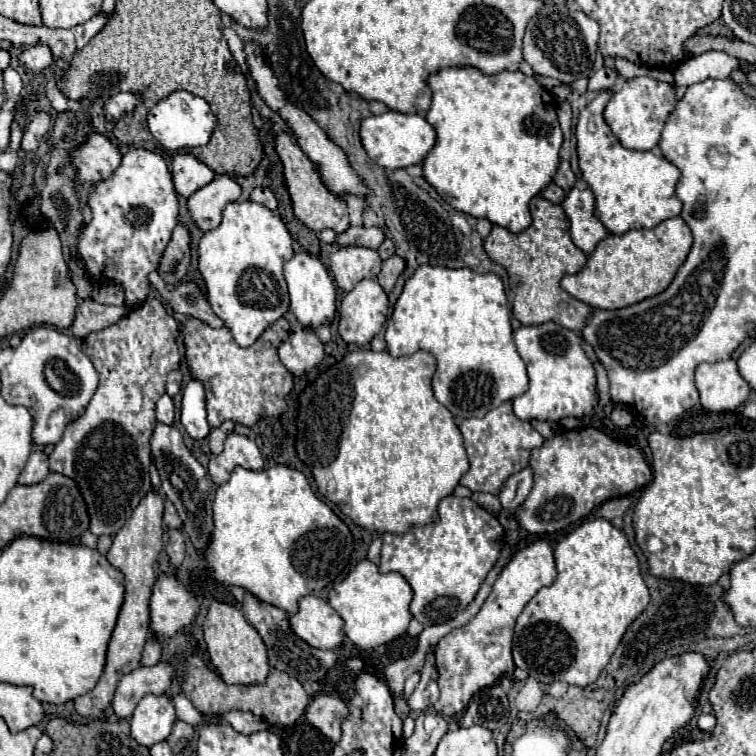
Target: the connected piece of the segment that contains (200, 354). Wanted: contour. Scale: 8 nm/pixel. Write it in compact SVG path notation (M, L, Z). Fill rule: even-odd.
M189 317L183 325L185 359L193 379L205 385L207 401L207 421L211 427L219 427L223 421L231 419L235 423L251 427L263 415L281 415L285 409L285 395L293 387L293 375L277 357L277 337L279 343L287 337L289 323L279 319L271 325L251 347L237 347L227 327L213 329L203 321Z

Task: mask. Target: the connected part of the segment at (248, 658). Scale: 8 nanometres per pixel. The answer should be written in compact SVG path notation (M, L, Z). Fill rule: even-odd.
M213 601L207 617L203 621L203 637L207 643L207 653L221 675L221 679L229 685L255 685L263 683L267 673L269 673L269 659L267 659L267 649L255 627L251 627L243 613L227 603Z

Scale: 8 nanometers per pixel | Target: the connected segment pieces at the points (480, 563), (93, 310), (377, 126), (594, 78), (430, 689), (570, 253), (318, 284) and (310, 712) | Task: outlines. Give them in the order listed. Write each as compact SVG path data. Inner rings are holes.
M445 497L439 503L439 519L425 527L413 527L405 535L383 535L381 573L397 571L413 589L411 615L423 625L441 625L461 613L477 595L483 579L499 559L503 547L503 527L473 499ZM429 603L429 617L427 617Z
M93 299L81 303L75 321L73 321L73 335L83 339L93 331L101 331L113 323L117 323L123 315L127 315L127 307L113 307L113 305L99 305Z
M387 111L383 115L371 115L363 119L359 137L373 163L387 169L401 169L401 167L417 165L425 159L425 155L435 143L435 129L421 115L403 115L403 113Z
M601 67L599 71L595 71L591 77L589 77L589 91L603 91L603 89L609 89L615 85L615 79L617 79L617 73L609 67Z
M433 647L431 651L425 655L425 665L419 671L421 673L421 681L415 687L413 695L409 697L409 707L413 711L427 711L439 697L439 689L437 689L437 669L435 669L435 657L433 657Z
M541 195L531 199L531 225L521 233L513 235L506 229L494 225L491 233L485 237L483 247L493 263L499 263L509 273L509 285L513 297L513 317L521 321L521 325L539 325L545 321L555 321L563 325L565 329L581 331L587 317L591 315L591 307L577 301L569 293L565 293L559 285L563 275L577 273L585 261L587 255L577 249L569 237L569 225L565 219L565 213L559 205L543 199Z
M297 251L283 265L283 273L285 273L285 281L289 285L291 311L295 313L297 321L307 329L315 329L323 323L329 325L335 315L335 287L333 287L333 279L329 277L329 271L319 261L319 257L305 253L305 251Z
M319 695L315 697L307 711L305 711L305 719L317 727L327 739L331 741L339 741L341 737L341 729L339 729L339 721L341 717L345 717L347 707L341 699L329 697L329 695Z

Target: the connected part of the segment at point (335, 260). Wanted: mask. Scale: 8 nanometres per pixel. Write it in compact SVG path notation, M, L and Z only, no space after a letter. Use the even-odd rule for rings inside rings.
M341 247L329 261L337 287L343 291L351 291L363 279L375 279L381 271L377 251L367 247Z

